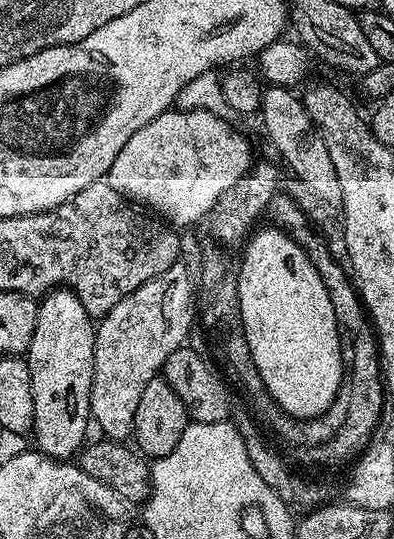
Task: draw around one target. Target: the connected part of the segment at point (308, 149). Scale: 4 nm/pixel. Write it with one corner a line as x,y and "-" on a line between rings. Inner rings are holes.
268,85
260,95
258,118
260,117
265,131
268,132
269,143
276,148
275,156
283,162
286,169
288,164
287,172
302,179
302,183
313,188
322,199
326,199
326,203
335,206
340,199
340,180
338,175
334,175
330,151
326,151
326,143
322,143
322,135
310,119
303,100
292,93
295,92
283,85

